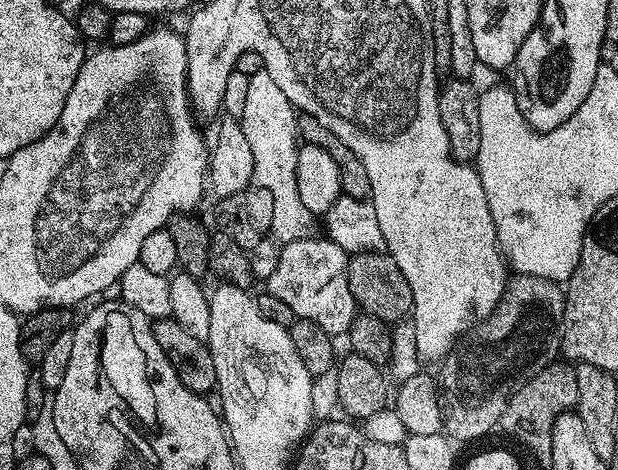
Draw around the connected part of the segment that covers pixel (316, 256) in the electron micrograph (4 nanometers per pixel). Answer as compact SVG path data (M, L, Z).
M319 236L300 237L297 241L285 240L280 247L274 275L267 279L266 289L282 299L282 303L294 311L297 319L318 323L318 327L330 335L344 335L358 314L358 306L348 282L349 254L338 247L338 243L328 240L327 236Z

